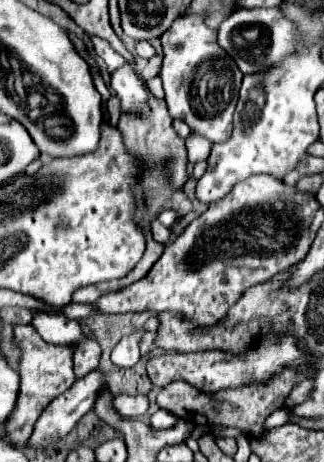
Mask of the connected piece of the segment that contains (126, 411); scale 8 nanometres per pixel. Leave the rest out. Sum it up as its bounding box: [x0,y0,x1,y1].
[114,394,148,418]

